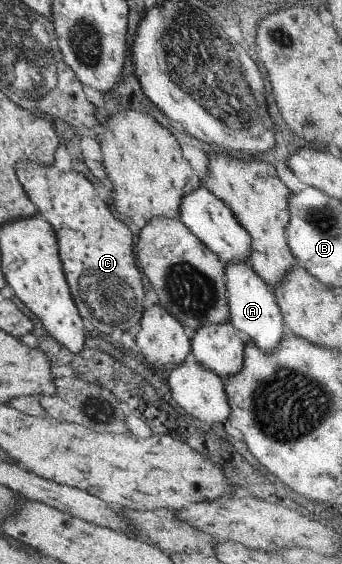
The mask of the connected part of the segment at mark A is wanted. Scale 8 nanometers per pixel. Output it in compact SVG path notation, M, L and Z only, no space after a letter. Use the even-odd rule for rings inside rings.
M243 261L224 263L224 285L228 306L227 320L237 330L243 344L249 341L259 347L259 350L272 353L286 331L273 290Z

